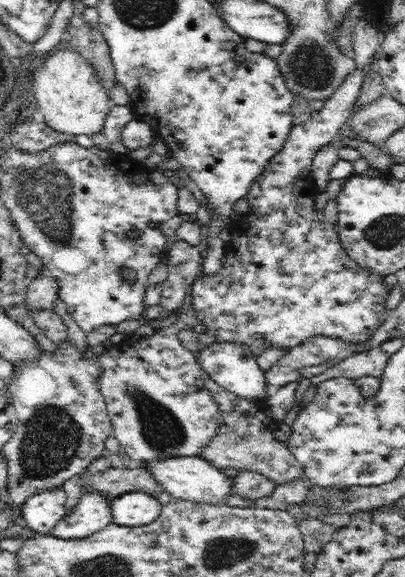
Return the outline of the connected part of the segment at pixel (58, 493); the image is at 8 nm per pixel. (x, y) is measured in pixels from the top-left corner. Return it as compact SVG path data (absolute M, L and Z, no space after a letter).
M62 486L53 487L38 493L30 495L22 503L21 514L30 530L40 534L50 534L53 531L54 523L62 519L66 513L66 496Z

